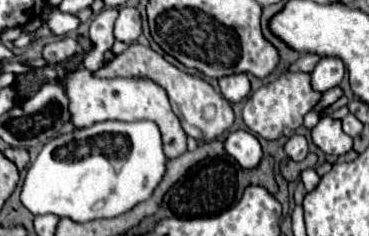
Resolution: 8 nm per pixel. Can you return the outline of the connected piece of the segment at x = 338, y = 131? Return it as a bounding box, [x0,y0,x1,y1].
[312,117,352,157]

